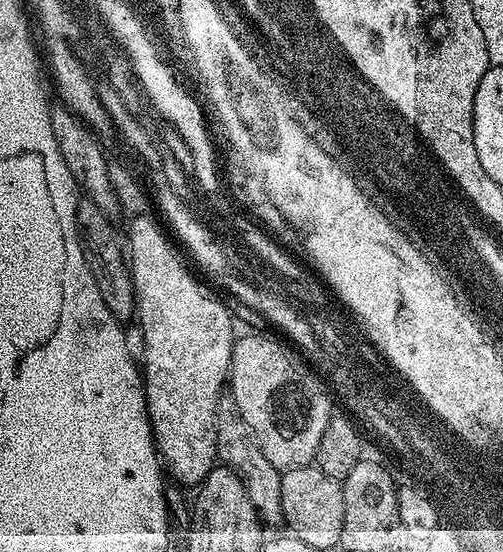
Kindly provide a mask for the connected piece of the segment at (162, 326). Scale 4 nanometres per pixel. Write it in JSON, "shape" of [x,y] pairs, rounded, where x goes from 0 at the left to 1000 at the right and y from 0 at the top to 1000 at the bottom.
{"shape":[[[290,397],[254,404],[249,417],[258,500],[266,511],[270,585],[282,603],[278,665],[286,674],[290,746],[306,786],[306,808],[336,866],[340,861],[362,875],[392,879],[410,870],[433,832],[429,734],[453,694],[469,598],[457,587],[455,560],[370,486],[372,471],[340,428],[314,424],[314,408],[290,404]]]}

